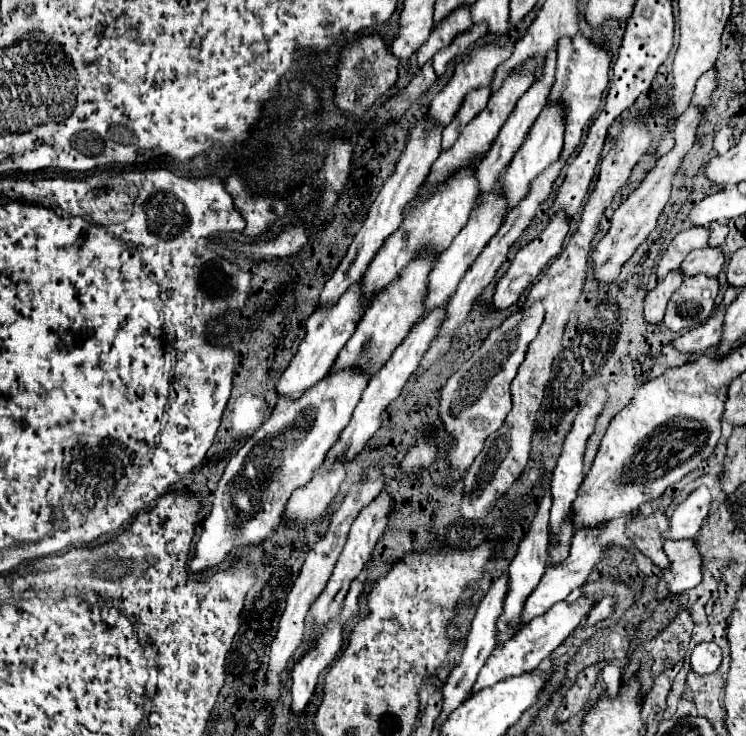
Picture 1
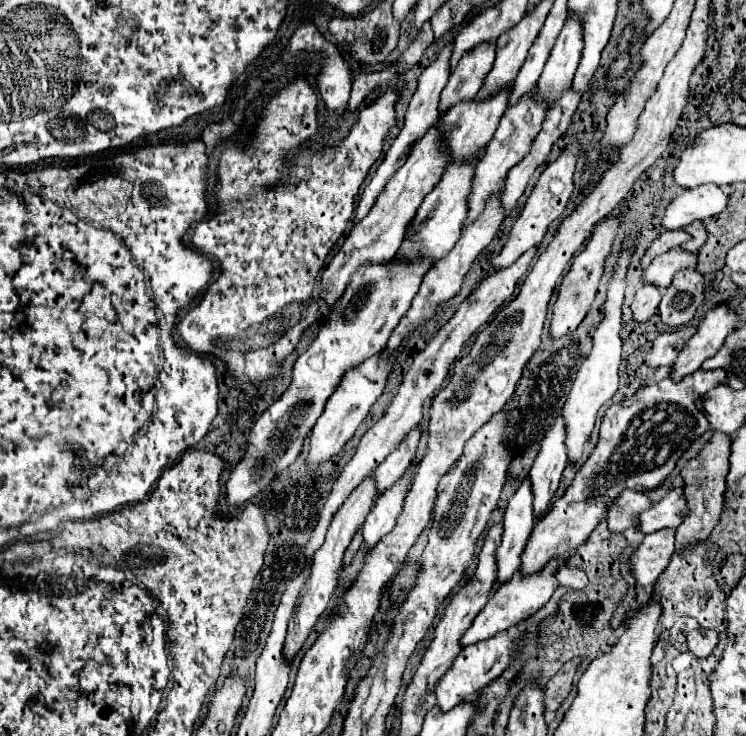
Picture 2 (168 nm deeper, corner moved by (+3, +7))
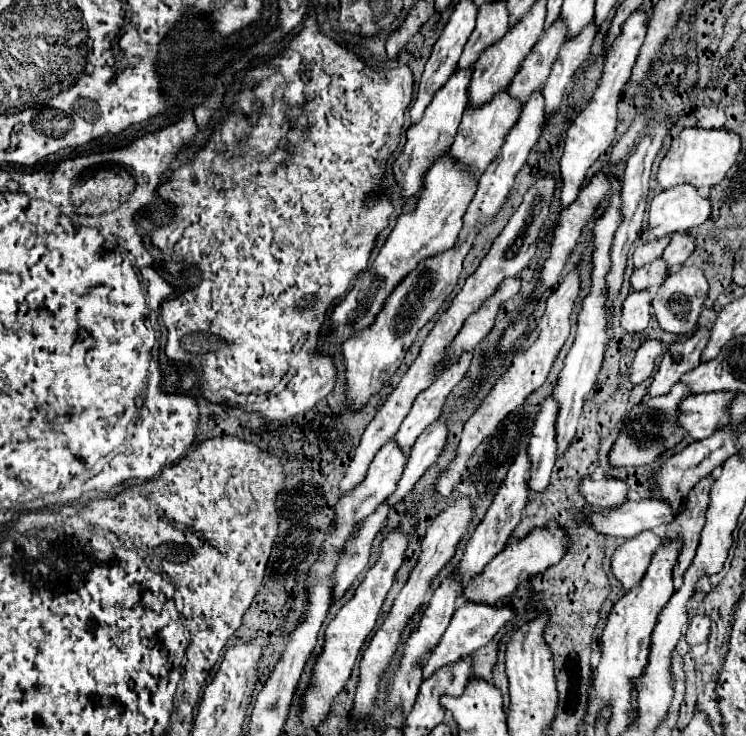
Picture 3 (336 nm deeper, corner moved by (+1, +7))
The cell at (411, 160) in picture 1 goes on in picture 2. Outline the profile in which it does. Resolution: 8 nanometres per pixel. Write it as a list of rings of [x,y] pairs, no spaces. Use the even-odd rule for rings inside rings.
[[[447,43],[447,45],[441,49],[439,57],[437,57],[437,59],[435,59],[429,67],[425,67],[425,69],[423,69],[423,73],[419,75],[419,87],[417,87],[415,95],[413,95],[413,99],[411,99],[411,103],[409,103],[409,109],[407,109],[407,113],[405,113],[405,123],[403,123],[403,129],[401,129],[401,133],[397,135],[397,139],[393,141],[393,145],[389,147],[389,151],[385,153],[385,157],[383,157],[381,165],[377,167],[375,175],[371,177],[369,185],[365,187],[365,191],[363,191],[361,199],[359,199],[359,205],[357,205],[357,209],[355,209],[355,221],[361,221],[361,219],[369,213],[369,209],[371,209],[371,207],[373,207],[373,203],[375,203],[375,199],[377,199],[377,197],[379,197],[379,193],[383,191],[385,183],[391,179],[391,175],[397,171],[397,167],[401,167],[401,165],[403,165],[403,161],[407,159],[407,155],[409,155],[409,151],[411,151],[413,143],[415,143],[415,141],[419,141],[419,139],[427,133],[427,129],[429,129],[431,125],[435,125],[435,121],[439,119],[439,95],[441,95],[443,87],[447,85],[451,49],[453,49],[453,43]]]

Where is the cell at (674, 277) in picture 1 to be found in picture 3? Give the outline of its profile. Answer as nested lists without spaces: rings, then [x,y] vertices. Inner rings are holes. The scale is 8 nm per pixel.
[[[631,291],[623,301],[621,327],[629,333],[641,333],[647,329],[651,319],[651,293],[649,291]]]

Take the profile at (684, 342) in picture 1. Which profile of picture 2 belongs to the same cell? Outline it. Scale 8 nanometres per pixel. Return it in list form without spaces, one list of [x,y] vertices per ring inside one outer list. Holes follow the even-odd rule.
[[[681,327],[671,333],[661,333],[653,339],[651,351],[645,355],[643,363],[647,367],[663,367],[671,365],[677,359],[679,349],[685,345],[685,341],[695,333],[695,327]]]

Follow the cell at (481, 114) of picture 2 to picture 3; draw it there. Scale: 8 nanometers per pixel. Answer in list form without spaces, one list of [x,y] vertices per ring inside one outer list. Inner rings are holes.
[[[537,1],[537,5],[533,7],[533,13],[529,13],[529,17],[521,21],[521,25],[517,27],[513,25],[513,29],[509,29],[507,35],[497,45],[493,45],[493,49],[489,49],[489,53],[485,53],[481,61],[477,61],[477,69],[473,69],[473,75],[469,81],[469,107],[481,107],[489,103],[497,93],[509,89],[509,85],[513,83],[513,77],[519,73],[523,61],[531,53],[533,45],[537,43],[543,31],[543,21],[545,21],[545,1]]]

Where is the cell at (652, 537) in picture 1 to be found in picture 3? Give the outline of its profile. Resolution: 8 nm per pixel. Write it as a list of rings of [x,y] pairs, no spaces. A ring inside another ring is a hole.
[[[583,479],[579,485],[583,497],[597,509],[617,509],[627,501],[629,487],[621,479]]]

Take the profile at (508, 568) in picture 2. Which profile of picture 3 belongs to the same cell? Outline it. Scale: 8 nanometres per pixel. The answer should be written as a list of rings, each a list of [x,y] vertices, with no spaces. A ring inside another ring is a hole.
[[[549,397],[541,411],[535,415],[535,427],[533,435],[529,441],[529,459],[531,459],[531,469],[529,469],[529,493],[531,497],[541,495],[551,479],[551,469],[557,461],[555,453],[555,417],[557,417],[557,405],[553,397]]]

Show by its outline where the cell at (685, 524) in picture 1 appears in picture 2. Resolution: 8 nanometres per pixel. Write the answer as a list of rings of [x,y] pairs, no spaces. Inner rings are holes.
[[[683,489],[669,491],[659,503],[651,505],[651,509],[639,513],[637,517],[637,531],[641,533],[653,533],[665,527],[677,529],[677,525],[683,521],[683,515],[687,513],[687,501]]]

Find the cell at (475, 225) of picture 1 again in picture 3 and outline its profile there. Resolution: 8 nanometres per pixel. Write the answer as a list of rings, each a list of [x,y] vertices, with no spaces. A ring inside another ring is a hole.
[[[561,21],[545,33],[545,37],[539,41],[537,47],[533,47],[533,53],[529,55],[529,61],[521,67],[521,73],[517,73],[517,79],[513,79],[513,85],[509,87],[509,95],[521,101],[521,107],[527,105],[529,97],[535,91],[541,91],[549,79],[551,67],[559,57],[559,47],[563,45],[561,41]]]

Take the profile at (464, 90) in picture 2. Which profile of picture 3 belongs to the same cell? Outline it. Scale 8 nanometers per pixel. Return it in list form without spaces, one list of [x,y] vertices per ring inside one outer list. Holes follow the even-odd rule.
[[[497,1],[497,5],[485,5],[485,9],[481,9],[477,15],[477,27],[473,29],[463,49],[457,69],[473,69],[481,53],[491,45],[495,45],[497,41],[501,41],[507,31],[509,31],[509,21],[507,21],[505,1]]]

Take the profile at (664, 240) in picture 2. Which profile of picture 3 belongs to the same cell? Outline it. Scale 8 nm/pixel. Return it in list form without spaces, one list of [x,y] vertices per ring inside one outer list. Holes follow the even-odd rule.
[[[661,237],[661,239],[653,239],[649,243],[645,243],[643,247],[637,247],[633,253],[633,265],[635,267],[643,267],[651,261],[655,261],[657,257],[663,255],[663,249],[669,245],[671,237]]]

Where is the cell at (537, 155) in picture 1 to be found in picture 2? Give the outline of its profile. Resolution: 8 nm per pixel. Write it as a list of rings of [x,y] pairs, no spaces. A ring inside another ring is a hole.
[[[567,13],[567,21],[555,39],[555,45],[551,49],[551,57],[547,59],[547,65],[539,77],[539,91],[541,97],[549,101],[549,105],[571,87],[573,75],[579,65],[581,49],[583,49],[583,23],[577,13]]]

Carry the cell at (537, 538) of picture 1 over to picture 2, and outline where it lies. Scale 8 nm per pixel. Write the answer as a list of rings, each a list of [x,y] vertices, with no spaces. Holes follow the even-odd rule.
[[[559,413],[553,421],[553,425],[547,429],[537,459],[531,469],[531,481],[533,481],[533,493],[535,493],[535,519],[541,517],[541,513],[547,511],[551,497],[557,491],[559,479],[563,469],[567,467],[567,447],[565,447],[565,425],[563,415]]]

